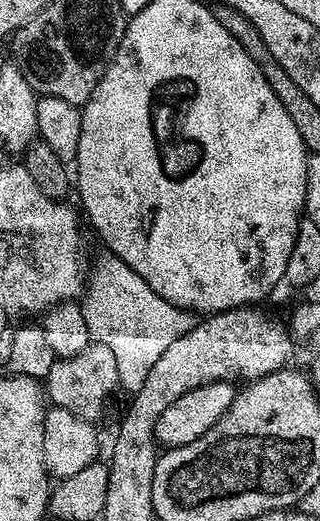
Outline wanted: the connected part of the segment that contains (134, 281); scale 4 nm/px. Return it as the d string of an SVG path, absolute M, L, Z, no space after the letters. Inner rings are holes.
M102 253L89 268L80 306L91 340L112 349L121 390L127 393L138 391L140 385L144 385L144 377L148 377L160 353L164 353L176 337L188 333L196 322L191 312L164 301L164 297L157 295L124 261L109 253Z

